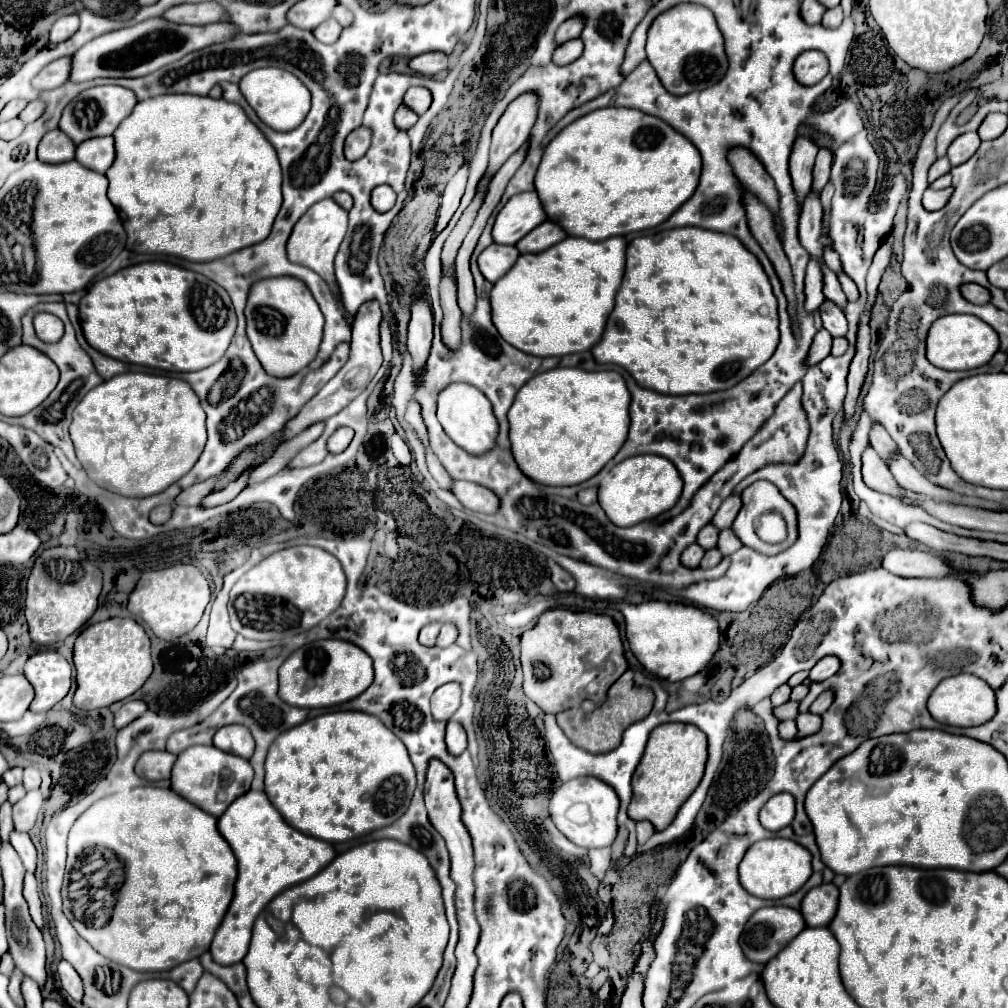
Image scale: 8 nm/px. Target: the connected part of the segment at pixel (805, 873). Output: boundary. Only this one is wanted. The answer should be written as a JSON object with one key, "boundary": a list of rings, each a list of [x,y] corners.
{"boundary":[[[778,837],[764,839],[764,841],[754,843],[746,851],[746,855],[738,867],[740,883],[750,895],[756,895],[760,899],[782,899],[786,895],[796,893],[808,881],[808,877],[812,875],[810,861],[812,861],[810,851],[804,849],[802,845],[798,845],[796,841],[778,839]]]}

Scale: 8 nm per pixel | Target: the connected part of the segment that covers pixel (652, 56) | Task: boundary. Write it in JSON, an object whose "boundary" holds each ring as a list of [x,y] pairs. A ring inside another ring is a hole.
{"boundary":[[[680,3],[654,19],[654,25],[648,29],[646,55],[658,79],[672,95],[686,95],[716,85],[728,69],[724,39],[716,19],[710,9],[696,3]]]}

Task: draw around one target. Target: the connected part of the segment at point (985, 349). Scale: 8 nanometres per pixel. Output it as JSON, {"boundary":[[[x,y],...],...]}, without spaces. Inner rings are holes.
{"boundary":[[[944,315],[936,319],[926,337],[926,359],[946,371],[964,371],[986,365],[998,351],[1000,341],[996,331],[974,315]]]}

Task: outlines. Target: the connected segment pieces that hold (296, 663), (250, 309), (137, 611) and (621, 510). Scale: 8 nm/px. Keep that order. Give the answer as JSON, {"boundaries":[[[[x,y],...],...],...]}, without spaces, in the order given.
{"boundaries":[[[[342,639],[312,641],[296,649],[278,669],[280,699],[294,707],[332,707],[364,693],[374,681],[372,659],[360,647]]],[[[274,277],[258,281],[248,295],[246,319],[248,339],[268,375],[292,377],[314,361],[318,345],[322,341],[324,315],[320,313],[318,303],[314,301],[308,287],[302,285],[298,279]]],[[[172,565],[158,571],[142,573],[138,585],[130,593],[128,611],[146,621],[152,633],[164,641],[174,641],[192,631],[210,599],[210,587],[206,577],[194,565]]],[[[634,455],[618,463],[600,483],[598,503],[606,515],[620,527],[632,527],[636,523],[658,517],[668,511],[682,493],[682,479],[676,467],[660,455]]]]}

